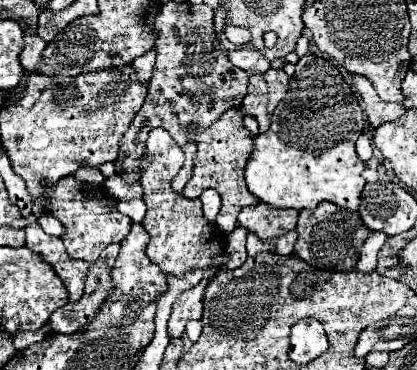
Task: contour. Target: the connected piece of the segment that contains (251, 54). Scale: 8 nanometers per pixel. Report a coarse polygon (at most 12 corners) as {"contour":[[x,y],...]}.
{"contour":[[235,50],[229,62],[249,76],[269,70],[269,62],[257,50]]}

